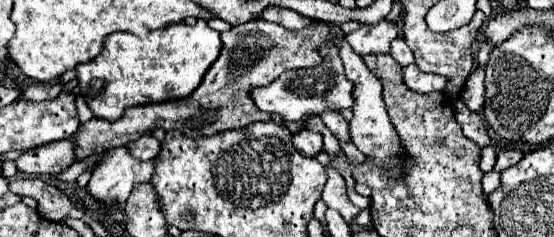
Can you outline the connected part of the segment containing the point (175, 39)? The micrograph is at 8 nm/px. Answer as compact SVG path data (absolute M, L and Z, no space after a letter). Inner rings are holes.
M203 19L195 25L167 25L151 31L147 37L111 33L105 37L103 51L95 59L77 65L79 89L95 117L117 121L127 107L191 95L199 87L205 71L219 57L221 47L219 31L213 31Z

